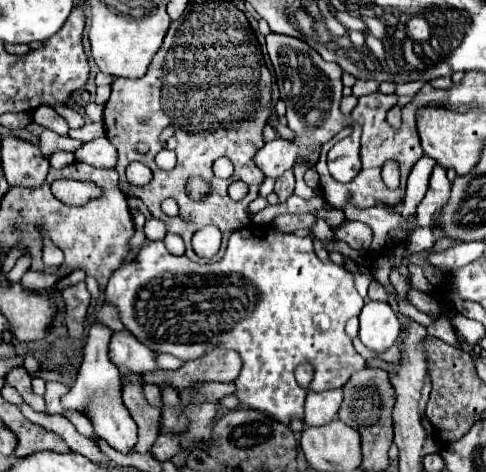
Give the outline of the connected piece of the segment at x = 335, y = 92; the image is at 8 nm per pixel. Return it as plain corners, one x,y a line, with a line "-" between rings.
269,34
267,36
267,52
271,58
271,64
275,68
277,86
281,92
281,100
287,106
287,126
293,130
295,140
301,154
297,156
297,164
307,164
313,168
317,164
319,156
313,156
313,152
329,142
339,130
347,128
353,118
345,116
339,108
341,96
343,96
343,82
341,82
341,66
335,62
325,62
309,44
305,44
299,38
281,36
281,34

